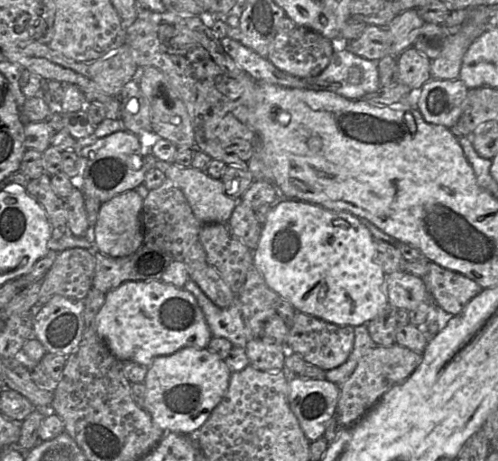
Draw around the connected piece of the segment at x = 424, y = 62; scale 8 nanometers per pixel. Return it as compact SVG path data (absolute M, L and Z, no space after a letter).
M414 47L405 49L398 57L399 80L412 90L420 90L430 80L431 60Z

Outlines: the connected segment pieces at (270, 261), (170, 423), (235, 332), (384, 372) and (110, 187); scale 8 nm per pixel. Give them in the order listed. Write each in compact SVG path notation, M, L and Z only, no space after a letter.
M284 199L283 201L277 201L271 205L272 209L263 225L259 244L255 251L253 251L253 261L269 288L289 302L296 311L312 315L338 326L352 326L355 328L360 325L368 324L389 304L386 282L387 275L378 261L374 237L359 218L347 212L337 212L318 204L295 199Z
M187 347L171 355L156 357L148 367L143 382L146 388L145 410L149 413L153 422L166 433L195 436L214 408L224 398L228 390L231 374L232 372L225 361L215 353L212 353L207 347Z
M189 279L183 288L196 298L213 337L226 338L234 347L245 349L252 337L245 326L238 297L231 306L220 308L204 294L193 280Z
M401 345L378 346L365 354L352 375L340 387L337 416L344 428L356 424L395 385L405 381L420 365L422 354Z
M119 130L97 139L83 147L79 153L80 179L84 197L97 199L100 203L143 184L146 172L143 171L143 148L138 137L131 132Z

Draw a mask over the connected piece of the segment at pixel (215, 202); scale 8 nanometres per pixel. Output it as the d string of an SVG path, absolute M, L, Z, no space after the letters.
M159 159L156 168L182 190L202 224L228 223L238 200L226 194L221 179L214 179L192 166L180 167Z

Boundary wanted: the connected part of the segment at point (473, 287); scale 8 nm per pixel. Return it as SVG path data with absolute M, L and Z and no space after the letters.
M429 262L429 270L422 279L434 304L449 316L460 314L467 303L482 291L473 280L433 262Z

